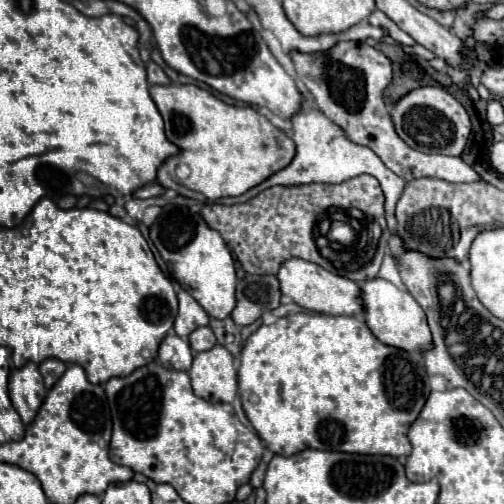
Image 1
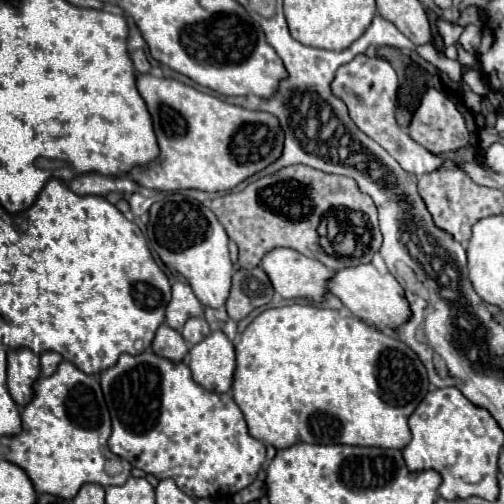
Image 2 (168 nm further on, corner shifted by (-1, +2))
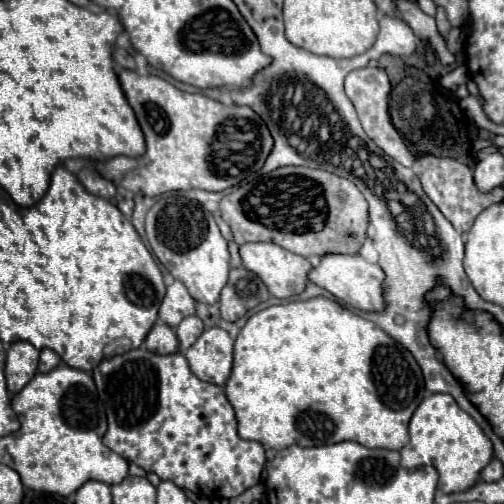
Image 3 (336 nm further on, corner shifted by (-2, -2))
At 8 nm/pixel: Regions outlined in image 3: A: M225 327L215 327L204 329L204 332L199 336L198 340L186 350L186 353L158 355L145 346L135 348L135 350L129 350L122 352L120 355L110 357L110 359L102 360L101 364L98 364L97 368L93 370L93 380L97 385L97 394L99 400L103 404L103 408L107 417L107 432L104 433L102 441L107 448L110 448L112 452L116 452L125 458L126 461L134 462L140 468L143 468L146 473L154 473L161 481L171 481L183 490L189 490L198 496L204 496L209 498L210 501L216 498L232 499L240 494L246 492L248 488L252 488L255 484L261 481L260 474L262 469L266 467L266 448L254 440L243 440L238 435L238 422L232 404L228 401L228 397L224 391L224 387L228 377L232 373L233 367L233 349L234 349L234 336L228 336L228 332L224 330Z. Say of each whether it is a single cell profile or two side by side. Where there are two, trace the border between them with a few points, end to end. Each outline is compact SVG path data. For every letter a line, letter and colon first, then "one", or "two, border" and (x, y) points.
A: two, border (183, 355), (189, 369), (199, 379), (223, 387)

